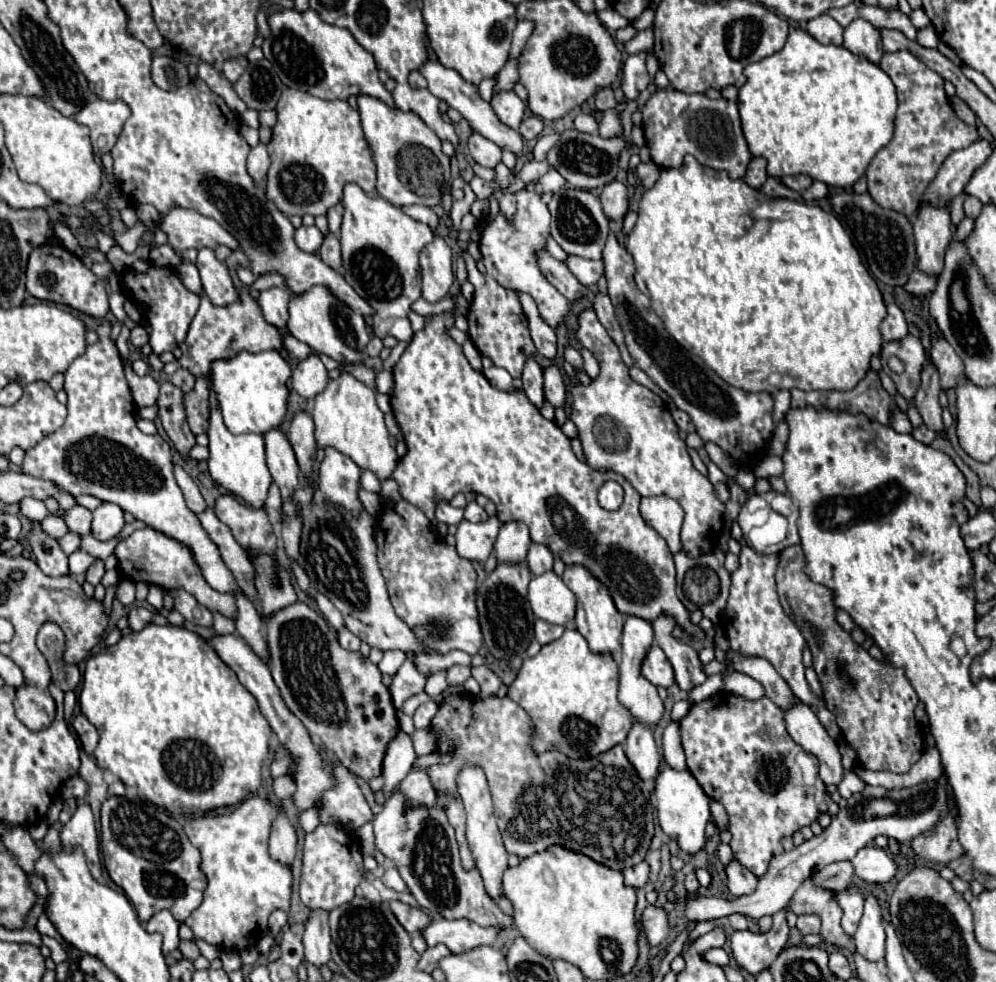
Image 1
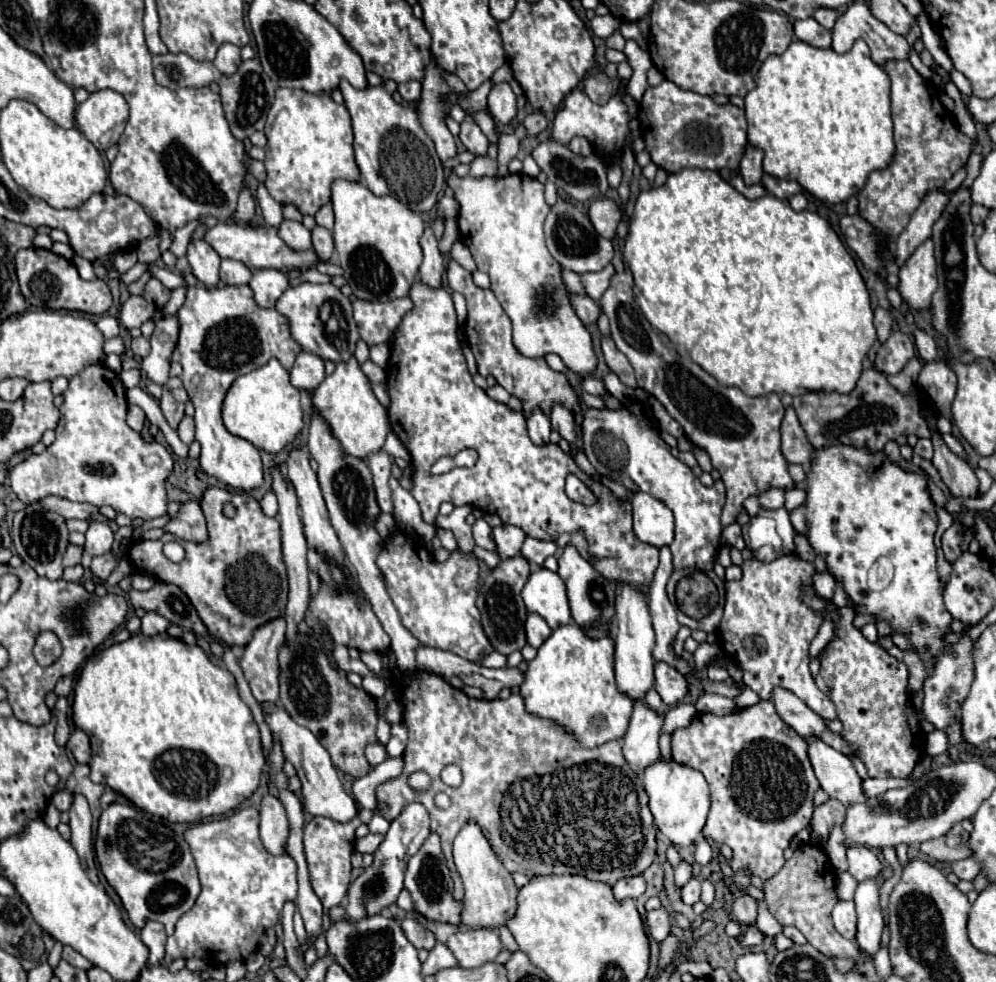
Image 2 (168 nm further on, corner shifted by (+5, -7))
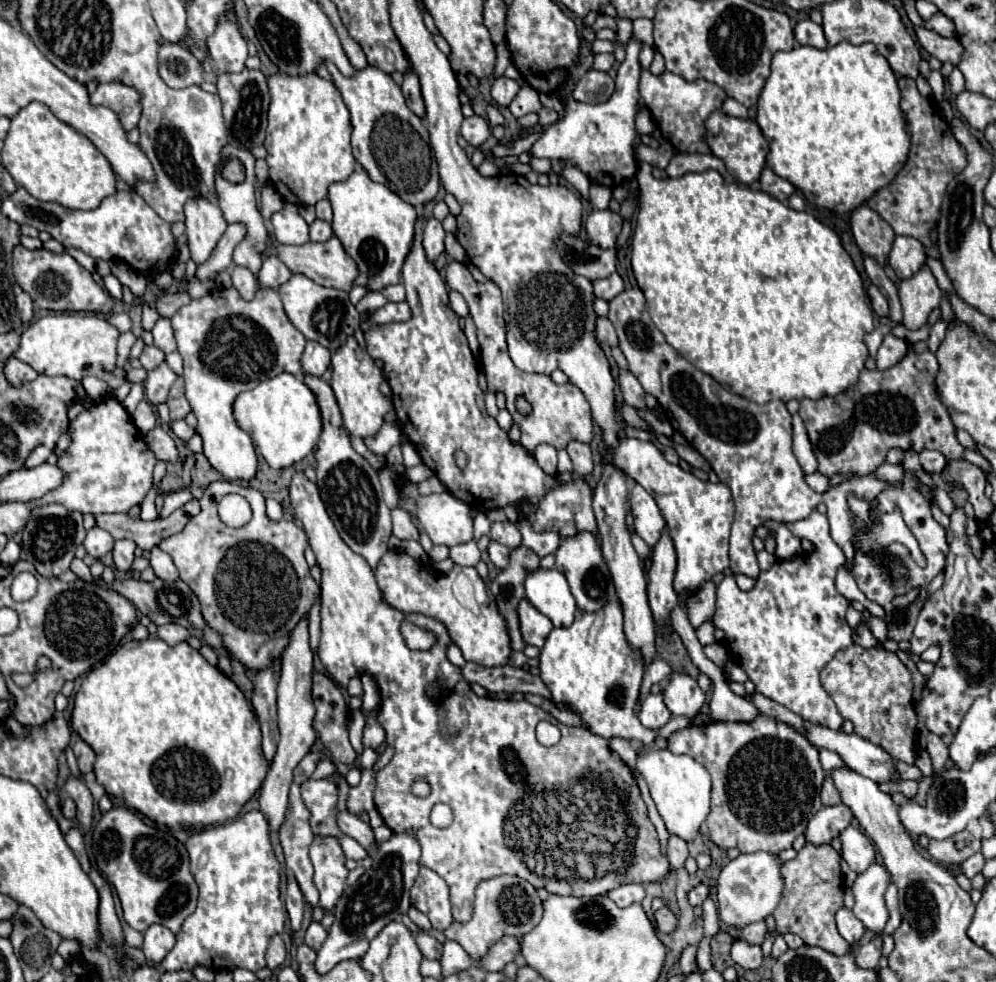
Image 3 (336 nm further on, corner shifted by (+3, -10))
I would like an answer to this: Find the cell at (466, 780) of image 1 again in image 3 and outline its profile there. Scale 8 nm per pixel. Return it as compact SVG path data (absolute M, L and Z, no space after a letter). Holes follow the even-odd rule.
M496 876L488 880L480 880L474 896L474 914L468 922L454 922L444 936L448 940L456 940L472 960L484 956L484 952L500 938L500 936L524 936L540 922L542 902L536 896L536 888L518 876Z

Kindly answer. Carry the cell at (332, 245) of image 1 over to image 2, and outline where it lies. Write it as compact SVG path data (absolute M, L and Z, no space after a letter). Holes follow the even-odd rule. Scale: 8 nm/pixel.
M316 225L312 229L312 247L314 251L322 257L322 259L330 259L332 253L334 253L334 239L332 239L332 233L320 225Z

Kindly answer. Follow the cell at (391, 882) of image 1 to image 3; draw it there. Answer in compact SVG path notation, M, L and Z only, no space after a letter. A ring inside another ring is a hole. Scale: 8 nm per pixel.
M410 908L408 910L408 916L410 916L410 920L418 926L418 928L422 928L424 932L428 932L430 928L432 928L432 924L430 924L430 920L420 912L420 910L416 910L416 908Z

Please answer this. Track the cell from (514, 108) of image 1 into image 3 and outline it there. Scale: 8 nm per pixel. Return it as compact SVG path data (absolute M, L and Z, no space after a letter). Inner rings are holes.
M502 76L502 78L494 80L494 84L492 84L492 98L496 100L498 106L510 106L510 102L518 94L518 90L520 90L518 82Z

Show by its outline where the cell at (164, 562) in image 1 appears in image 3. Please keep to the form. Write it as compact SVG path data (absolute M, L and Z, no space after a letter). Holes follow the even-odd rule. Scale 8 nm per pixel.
M218 480L204 490L200 498L200 514L188 522L184 532L166 538L160 548L172 556L180 580L184 580L198 596L206 624L222 636L226 650L244 666L262 670L272 662L272 656L282 654L292 628L304 614L308 614L320 590L304 560L306 542L304 530L294 522L272 522L266 516L266 506L258 490ZM232 492L244 496L252 504L252 520L242 528L228 528L220 522L216 512L218 500ZM218 582L236 582L236 602L232 610L222 610Z

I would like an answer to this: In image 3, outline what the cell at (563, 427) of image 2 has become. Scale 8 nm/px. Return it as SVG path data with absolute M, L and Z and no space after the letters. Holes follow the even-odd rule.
M570 440L568 446L566 446L570 458L572 458L572 464L574 464L574 470L580 474L580 476L586 476L592 472L592 452L590 452L590 446L584 444L584 442L578 442L578 440Z

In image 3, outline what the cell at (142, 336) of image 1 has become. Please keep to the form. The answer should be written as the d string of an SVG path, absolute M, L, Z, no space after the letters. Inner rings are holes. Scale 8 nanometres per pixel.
M144 346L142 354L140 354L140 362L142 362L142 368L144 370L152 370L160 362L164 362L164 352L158 350L156 346Z

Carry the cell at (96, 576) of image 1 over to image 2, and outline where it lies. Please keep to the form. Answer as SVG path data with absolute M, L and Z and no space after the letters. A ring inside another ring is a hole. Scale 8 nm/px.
M108 551L108 553L92 559L92 573L94 573L94 577L96 577L100 583L104 583L104 581L108 579L108 575L114 571L116 565L118 565L116 555L114 555L112 551Z

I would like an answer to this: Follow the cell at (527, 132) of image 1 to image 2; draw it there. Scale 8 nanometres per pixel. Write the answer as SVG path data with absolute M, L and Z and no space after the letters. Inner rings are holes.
M532 111L530 115L526 115L524 125L528 129L528 135L538 135L548 127L548 119L546 119L546 115L542 111Z

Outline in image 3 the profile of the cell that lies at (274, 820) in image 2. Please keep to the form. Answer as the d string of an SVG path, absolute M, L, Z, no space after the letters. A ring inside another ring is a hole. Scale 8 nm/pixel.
M304 616L296 628L290 632L290 640L282 652L282 674L278 682L278 726L280 726L280 742L274 762L266 774L266 780L260 790L260 812L266 816L270 832L278 832L284 814L288 808L288 788L292 782L294 766L310 752L316 742L316 732L312 728L314 708L310 698L310 674L312 674L312 650L308 644L308 616Z

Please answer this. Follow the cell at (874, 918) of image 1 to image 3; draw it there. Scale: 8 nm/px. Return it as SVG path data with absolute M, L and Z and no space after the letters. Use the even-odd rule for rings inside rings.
M872 864L866 872L862 872L854 886L854 914L856 918L866 926L866 930L874 934L882 934L886 920L888 920L888 910L884 902L884 892L886 886L890 884L890 874L886 872L884 866Z

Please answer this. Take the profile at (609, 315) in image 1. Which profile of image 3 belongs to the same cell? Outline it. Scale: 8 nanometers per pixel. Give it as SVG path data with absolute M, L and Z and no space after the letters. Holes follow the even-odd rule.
M620 368L618 384L620 384L620 390L622 390L622 396L624 396L626 404L630 404L632 408L642 408L642 410L646 408L646 404L644 404L644 390L642 390L640 382L636 380L636 376L630 370L622 370Z

